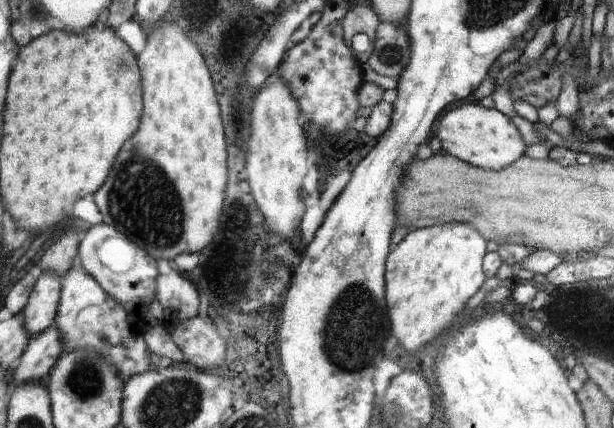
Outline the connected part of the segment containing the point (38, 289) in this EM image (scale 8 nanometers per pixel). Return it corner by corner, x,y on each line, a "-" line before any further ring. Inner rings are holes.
55,271
36,272
36,280
23,310
30,338
44,333
56,321
62,292
62,278

